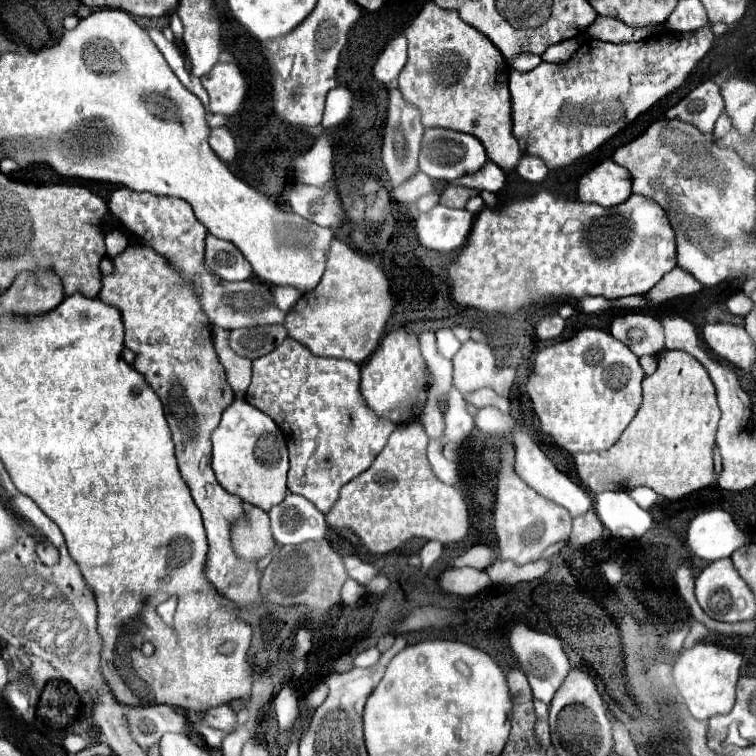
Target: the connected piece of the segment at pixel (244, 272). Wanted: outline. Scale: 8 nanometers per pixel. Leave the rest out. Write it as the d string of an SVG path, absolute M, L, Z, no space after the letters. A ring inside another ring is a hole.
M207 234L205 262L211 272L223 280L249 280L253 274L251 264L245 260L241 250L227 240L215 238L213 234Z

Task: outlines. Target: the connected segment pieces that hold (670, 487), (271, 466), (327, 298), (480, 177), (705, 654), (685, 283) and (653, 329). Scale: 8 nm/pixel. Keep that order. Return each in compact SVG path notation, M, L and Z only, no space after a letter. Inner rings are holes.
M665 350L659 354L659 366L655 374L643 380L643 404L631 424L625 428L627 438L611 448L607 474L605 462L587 462L587 456L577 456L579 478L589 484L595 494L603 490L629 490L637 486L649 486L657 494L669 500L683 498L691 492L707 488L715 482L713 472L713 448L715 432L721 418L717 406L715 386L697 358L687 352ZM639 426L643 426L643 442L639 442Z
M245 400L235 402L223 412L219 426L213 430L213 470L223 488L243 502L271 510L287 496L287 441L277 424Z
M333 238L327 252L327 270L319 286L299 298L295 308L285 316L283 326L293 340L305 344L317 356L347 358L361 364L377 348L383 328L391 316L391 308L393 300L389 280L383 270L367 256Z
M489 162L483 170L479 170L479 174L473 174L473 176L467 176L467 178L459 178L455 182L451 182L455 186L465 186L465 188L473 188L473 190L489 190L489 192L501 192L505 188L505 172Z
M699 642L679 652L679 656L673 662L673 682L695 720L705 722L711 716L731 712L731 708L735 706L735 684L739 680L741 662L741 654L705 642Z
M675 266L669 274L663 276L663 282L659 282L659 286L651 288L647 292L647 298L653 302L665 302L671 298L679 298L679 296L695 296L703 290L703 284L697 282L689 272L685 272L683 268Z
M625 314L617 316L611 324L611 334L631 348L637 356L655 356L665 348L663 326L649 314Z

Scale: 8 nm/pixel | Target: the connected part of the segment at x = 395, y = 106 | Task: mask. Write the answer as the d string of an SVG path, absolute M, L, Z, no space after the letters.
M389 88L389 110L383 136L383 164L393 188L407 182L419 172L417 158L421 150L421 138L423 138L423 124L419 122L419 112L413 106L407 106L407 102L403 102L403 96L399 94L397 88Z

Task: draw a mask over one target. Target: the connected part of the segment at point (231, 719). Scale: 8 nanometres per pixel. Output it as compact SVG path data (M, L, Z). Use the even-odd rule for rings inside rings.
M221 704L221 706L215 706L215 708L207 708L203 720L213 728L231 732L231 730L235 730L237 716L235 716L235 712L231 710L229 704Z

